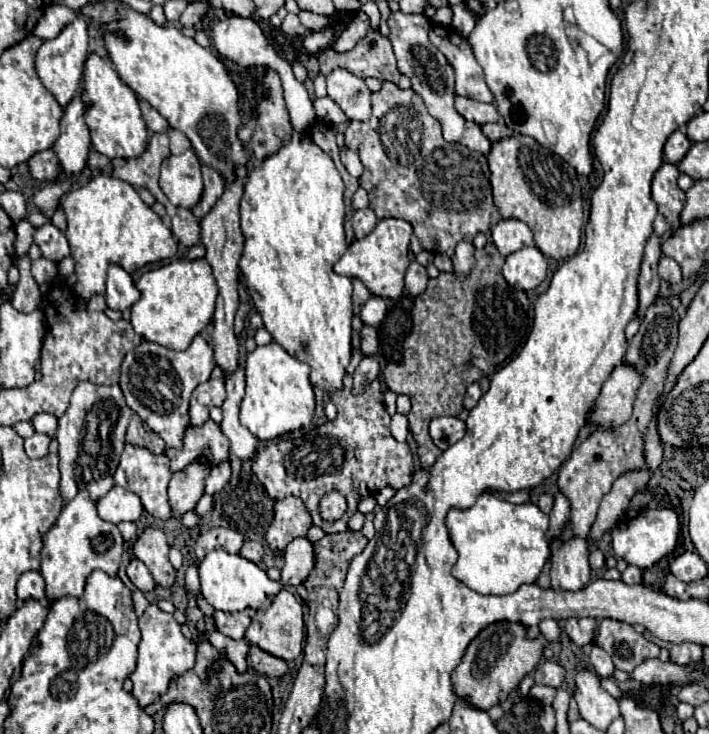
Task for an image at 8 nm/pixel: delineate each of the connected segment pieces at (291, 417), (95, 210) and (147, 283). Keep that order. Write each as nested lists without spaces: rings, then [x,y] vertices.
[[[277,343],[257,347],[255,351],[247,353],[247,393],[241,401],[241,423],[261,441],[269,441],[283,433],[291,433],[309,425],[315,409],[315,395],[307,381],[309,371],[311,369],[307,363],[297,361]]]
[[[97,175],[93,177],[85,187],[73,189],[67,195],[67,241],[71,245],[71,257],[75,259],[75,295],[81,301],[81,307],[97,293],[105,293],[105,273],[109,265],[121,265],[127,273],[133,273],[145,265],[159,263],[165,259],[173,259],[177,255],[177,243],[171,235],[171,229],[147,207],[139,193],[125,181],[109,177],[109,175]]]
[[[205,259],[171,261],[169,265],[163,265],[159,269],[145,271],[135,285],[141,297],[131,307],[131,325],[143,341],[183,351],[193,341],[193,337],[199,335],[213,319],[217,285]]]

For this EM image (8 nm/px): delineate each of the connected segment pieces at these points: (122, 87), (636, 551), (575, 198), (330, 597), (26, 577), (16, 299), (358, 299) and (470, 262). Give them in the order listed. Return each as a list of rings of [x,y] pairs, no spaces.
[[[89,55],[85,61],[85,73],[83,73],[83,101],[91,101],[91,109],[85,111],[85,123],[91,131],[91,141],[95,151],[109,159],[135,159],[141,157],[147,151],[149,145],[149,133],[147,125],[141,117],[137,95],[121,81],[117,71],[111,63],[103,61],[97,55]]]
[[[671,507],[645,509],[637,517],[617,525],[611,531],[611,537],[613,537],[611,547],[613,547],[617,557],[625,559],[629,565],[647,569],[647,567],[653,567],[661,557],[669,555],[675,549],[677,537],[679,537],[679,515]]]
[[[525,135],[497,141],[487,155],[491,169],[493,203],[503,219],[519,219],[529,225],[537,249],[551,259],[569,259],[577,253],[583,227],[583,199],[575,169],[559,155]]]
[[[343,531],[335,535],[325,535],[321,541],[315,543],[315,557],[317,563],[311,571],[311,575],[305,579],[305,587],[309,597],[315,597],[315,603],[325,603],[325,605],[337,605],[337,595],[339,589],[343,587],[347,567],[355,555],[359,555],[367,545],[367,539],[361,535],[361,531]]]
[[[37,571],[23,573],[17,581],[17,597],[23,601],[27,601],[27,599],[43,601],[45,599],[45,581],[43,581],[41,573],[37,573]]]
[[[27,255],[19,259],[19,273],[21,273],[21,279],[17,283],[11,305],[21,313],[33,313],[41,301],[41,293],[31,275],[31,259]]]
[[[353,279],[353,313],[359,315],[361,307],[365,305],[365,301],[371,297],[369,289],[359,281],[359,279]]]
[[[459,241],[457,249],[455,249],[455,255],[453,255],[453,267],[455,267],[453,273],[455,273],[457,277],[465,277],[465,275],[473,269],[473,265],[475,265],[473,251],[475,251],[475,247],[473,247],[471,243]]]

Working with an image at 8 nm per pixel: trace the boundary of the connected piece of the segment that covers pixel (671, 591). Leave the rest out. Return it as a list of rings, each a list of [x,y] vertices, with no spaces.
[[[667,575],[665,577],[665,585],[663,585],[663,591],[675,599],[689,599],[691,595],[687,593],[687,583],[679,581],[675,575]]]

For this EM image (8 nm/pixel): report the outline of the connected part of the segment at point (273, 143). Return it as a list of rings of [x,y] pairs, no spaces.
[[[269,69],[263,85],[269,89],[269,97],[257,107],[257,123],[251,137],[251,151],[257,161],[275,155],[291,139],[291,119],[283,101],[283,89],[277,71]]]

